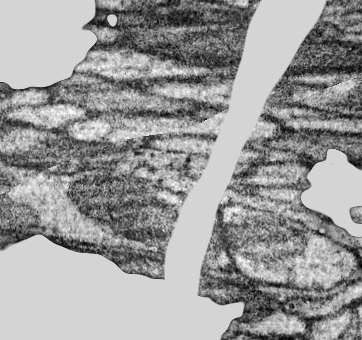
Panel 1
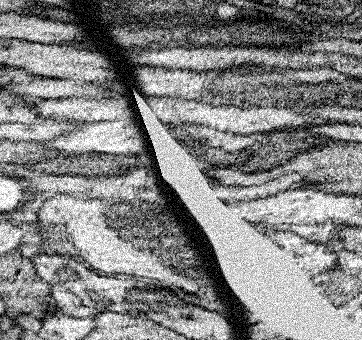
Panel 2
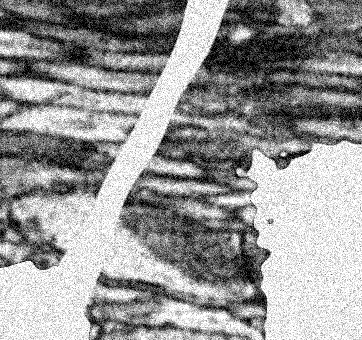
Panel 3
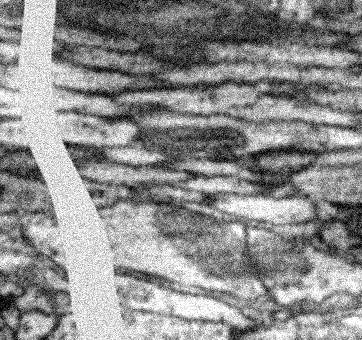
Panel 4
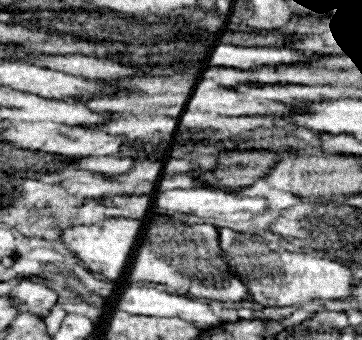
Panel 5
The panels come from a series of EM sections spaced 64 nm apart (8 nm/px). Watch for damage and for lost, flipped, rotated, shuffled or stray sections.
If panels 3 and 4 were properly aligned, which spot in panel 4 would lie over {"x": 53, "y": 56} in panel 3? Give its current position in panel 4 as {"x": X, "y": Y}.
{"x": 82, "y": 60}

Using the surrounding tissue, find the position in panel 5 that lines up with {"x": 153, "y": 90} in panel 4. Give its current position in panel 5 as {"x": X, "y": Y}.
{"x": 156, "y": 97}

